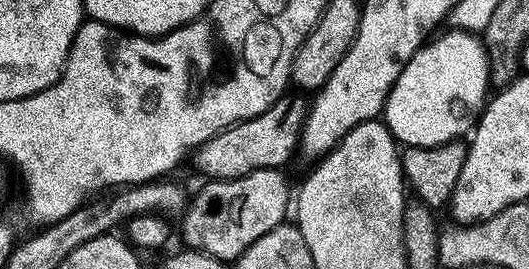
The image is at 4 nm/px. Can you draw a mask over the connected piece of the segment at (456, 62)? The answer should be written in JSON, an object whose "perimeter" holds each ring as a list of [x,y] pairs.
{"perimeter":[[[440,32],[412,55],[387,96],[381,117],[400,146],[437,147],[462,138],[476,124],[488,100],[489,62],[484,42],[474,32],[448,32]]]}

